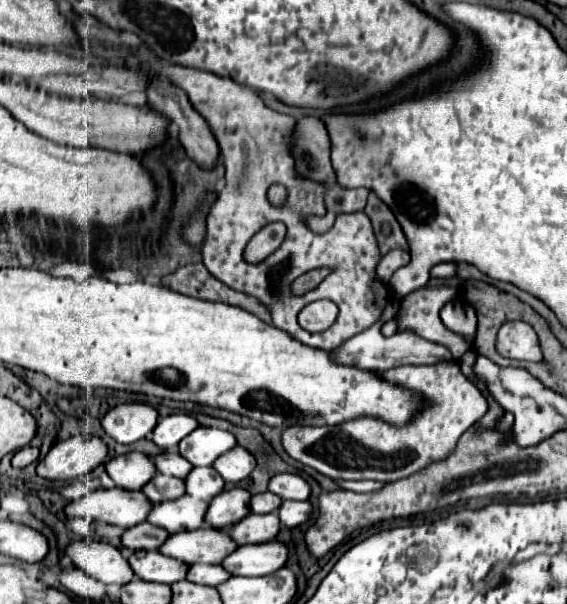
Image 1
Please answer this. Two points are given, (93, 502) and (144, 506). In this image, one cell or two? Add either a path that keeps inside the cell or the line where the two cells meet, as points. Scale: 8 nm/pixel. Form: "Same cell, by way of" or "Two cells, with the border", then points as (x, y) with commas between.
Same cell, by way of (119, 502)

